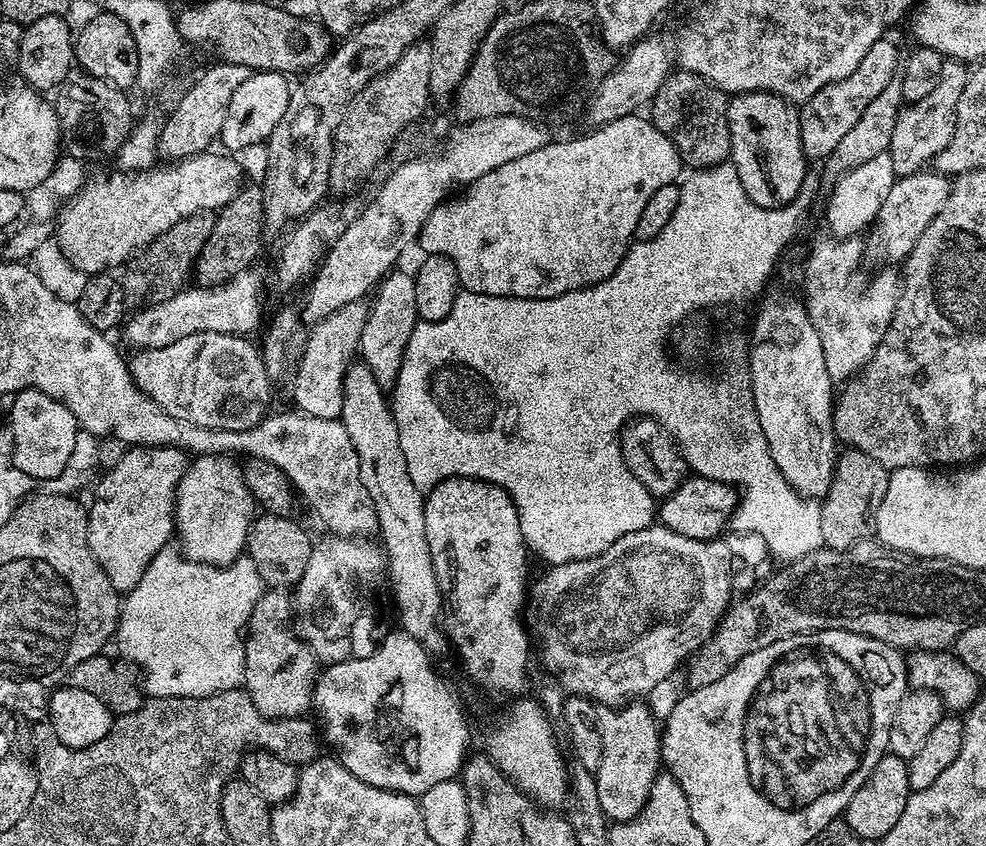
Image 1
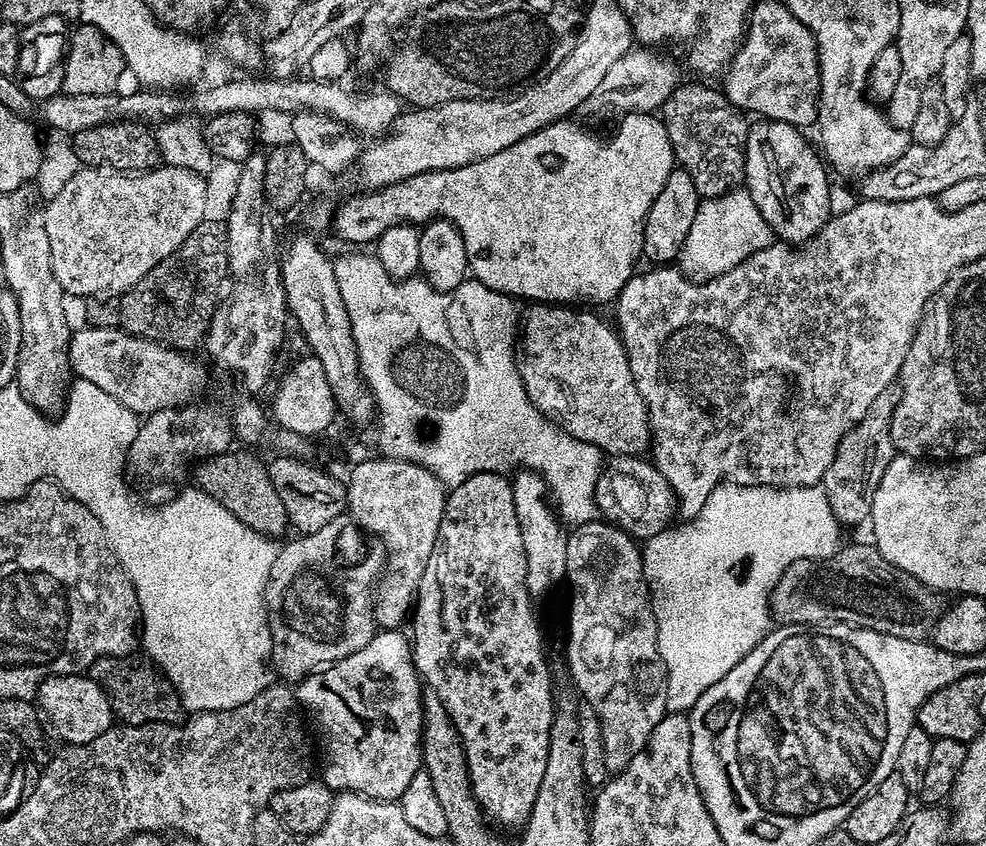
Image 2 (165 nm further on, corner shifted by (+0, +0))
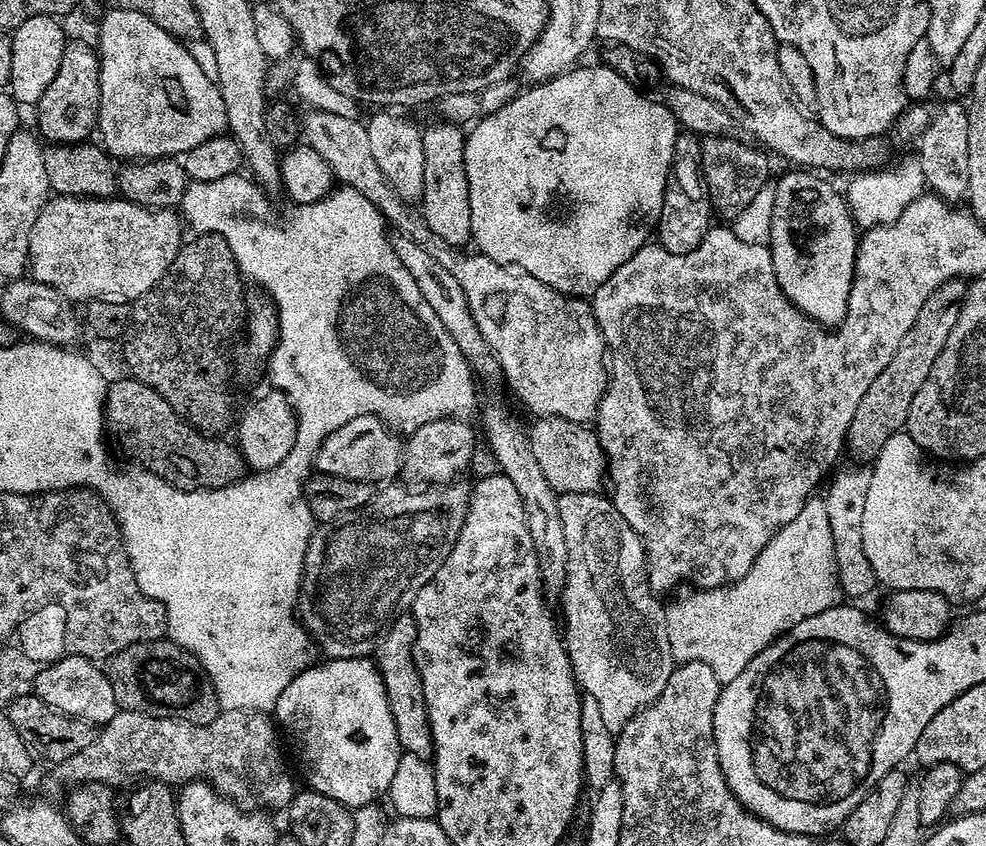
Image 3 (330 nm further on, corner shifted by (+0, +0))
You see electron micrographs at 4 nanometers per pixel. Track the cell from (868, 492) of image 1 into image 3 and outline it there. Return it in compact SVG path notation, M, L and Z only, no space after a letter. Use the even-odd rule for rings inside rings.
M964 278L947 280L938 286L938 290L934 290L934 294L930 294L930 298L926 298L922 310L918 310L914 326L910 326L894 358L890 358L886 370L882 370L882 374L870 382L866 394L862 394L862 402L858 402L858 410L854 410L854 418L848 426L846 437L847 451L852 451L857 461L871 461L882 450L886 438L907 425L910 402L914 402L914 394L918 394L922 382L930 378L930 370L954 326L957 309L968 293L968 286L969 281Z

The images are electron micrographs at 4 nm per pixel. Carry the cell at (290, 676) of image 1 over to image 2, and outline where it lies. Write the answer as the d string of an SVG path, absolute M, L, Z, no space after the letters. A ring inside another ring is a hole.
M347 515L326 522L322 530L295 538L277 551L264 591L272 635L272 667L284 682L299 682L311 672L336 664L354 650L362 650L376 636L378 585L386 571L384 544L365 534Z

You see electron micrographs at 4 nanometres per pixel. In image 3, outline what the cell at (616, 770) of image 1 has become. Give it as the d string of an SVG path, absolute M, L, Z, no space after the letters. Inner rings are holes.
M564 492L558 497L558 512L560 512L563 528L562 547L568 550L567 580L565 580L564 590L560 596L561 601L564 600L564 616L566 618L566 626L564 625L565 648L568 649L568 657L571 658L572 672L576 676L577 683L587 695L597 698L598 707L601 708L601 715L605 720L606 728L614 734L618 734L630 718L636 716L642 709L647 708L662 694L662 690L666 688L666 684L670 680L670 674L673 673L676 667L665 626L665 607L663 603L658 602L659 597L649 585L647 556L640 536L626 522L626 518L622 514L618 514L609 497L605 495L602 497L602 494L598 492Z

